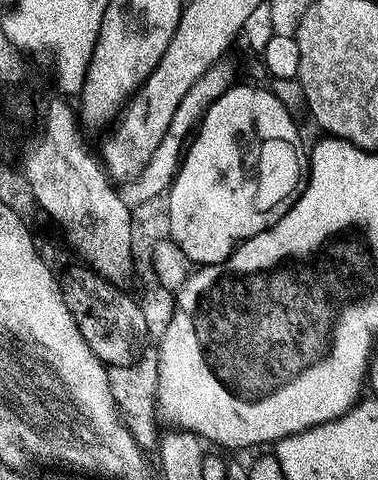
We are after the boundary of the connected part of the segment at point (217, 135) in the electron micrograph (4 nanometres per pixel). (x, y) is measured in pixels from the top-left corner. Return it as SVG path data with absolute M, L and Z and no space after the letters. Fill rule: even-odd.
M232 84L207 106L195 138L196 143L187 147L170 187L171 237L181 242L189 259L198 264L215 264L229 258L240 243L265 233L273 225L272 213L297 193L302 182L300 154L296 151L300 130L291 112L270 91L260 86Z

